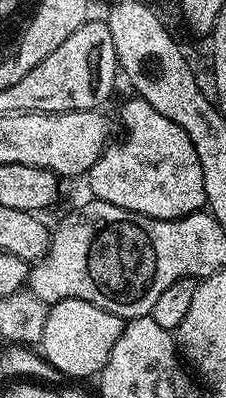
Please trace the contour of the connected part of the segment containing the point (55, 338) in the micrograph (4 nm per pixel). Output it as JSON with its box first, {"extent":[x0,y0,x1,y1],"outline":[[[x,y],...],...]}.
{"extent":[38,300,125,378],"outline":[[[59,300],[48,309],[45,330],[38,348],[45,360],[62,372],[65,378],[72,376],[95,377],[106,366],[118,334],[122,334],[125,321],[120,317],[81,300]]]}

